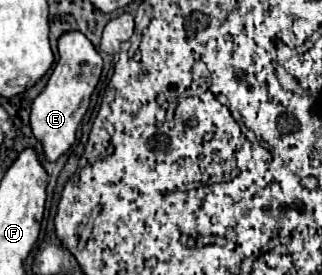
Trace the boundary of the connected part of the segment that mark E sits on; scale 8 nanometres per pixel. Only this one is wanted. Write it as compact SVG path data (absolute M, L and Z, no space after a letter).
M65 32L59 36L59 62L43 88L31 104L31 128L35 138L43 144L49 162L55 162L75 142L77 126L89 108L91 94L99 82L103 60L83 32Z

